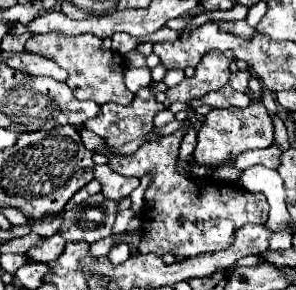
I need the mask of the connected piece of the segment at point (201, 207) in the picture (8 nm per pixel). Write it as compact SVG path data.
M189 121L167 137L159 141L147 141L137 153L129 157L115 155L107 141L85 127L81 127L81 141L91 153L101 153L109 159L109 167L119 175L143 177L151 175L151 181L145 189L145 205L141 211L143 239L139 243L139 253L155 255L183 255L193 257L207 251L223 251L235 241L235 231L247 223L261 225L267 221L269 205L263 193L249 193L235 183L211 183L205 185L205 179L195 179L191 175L177 173L179 145L189 129Z

